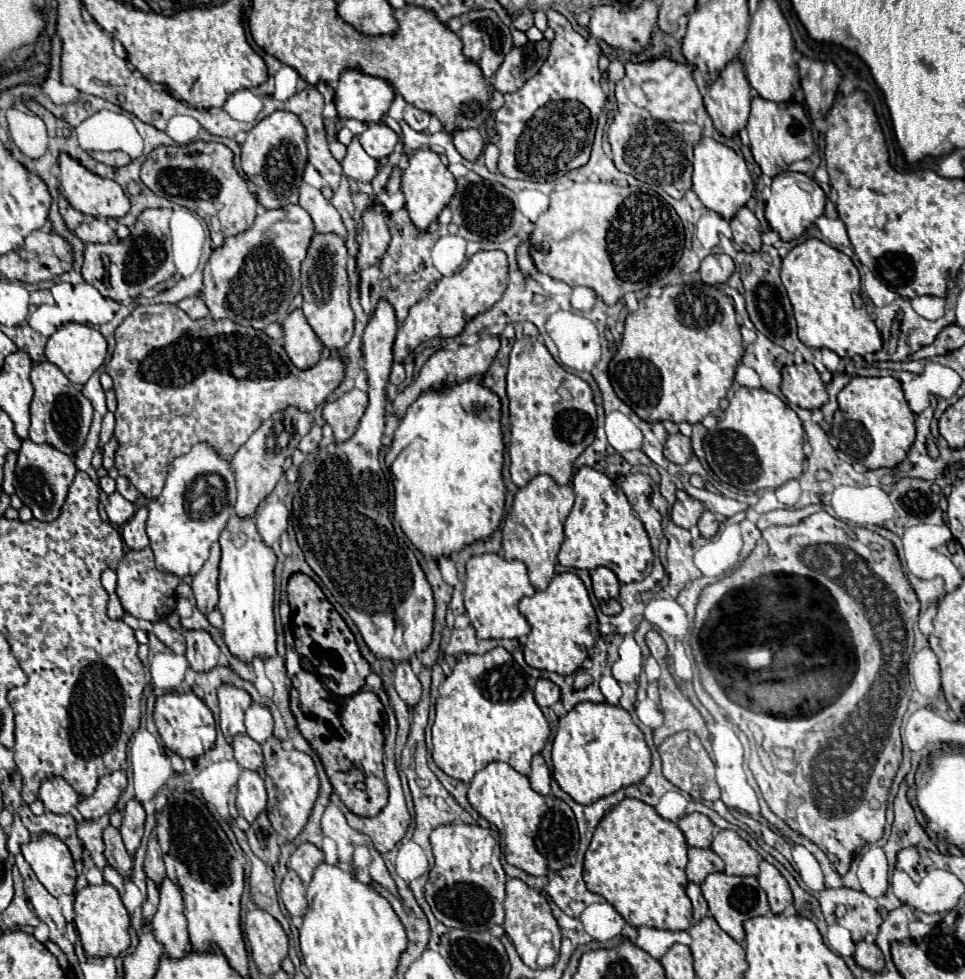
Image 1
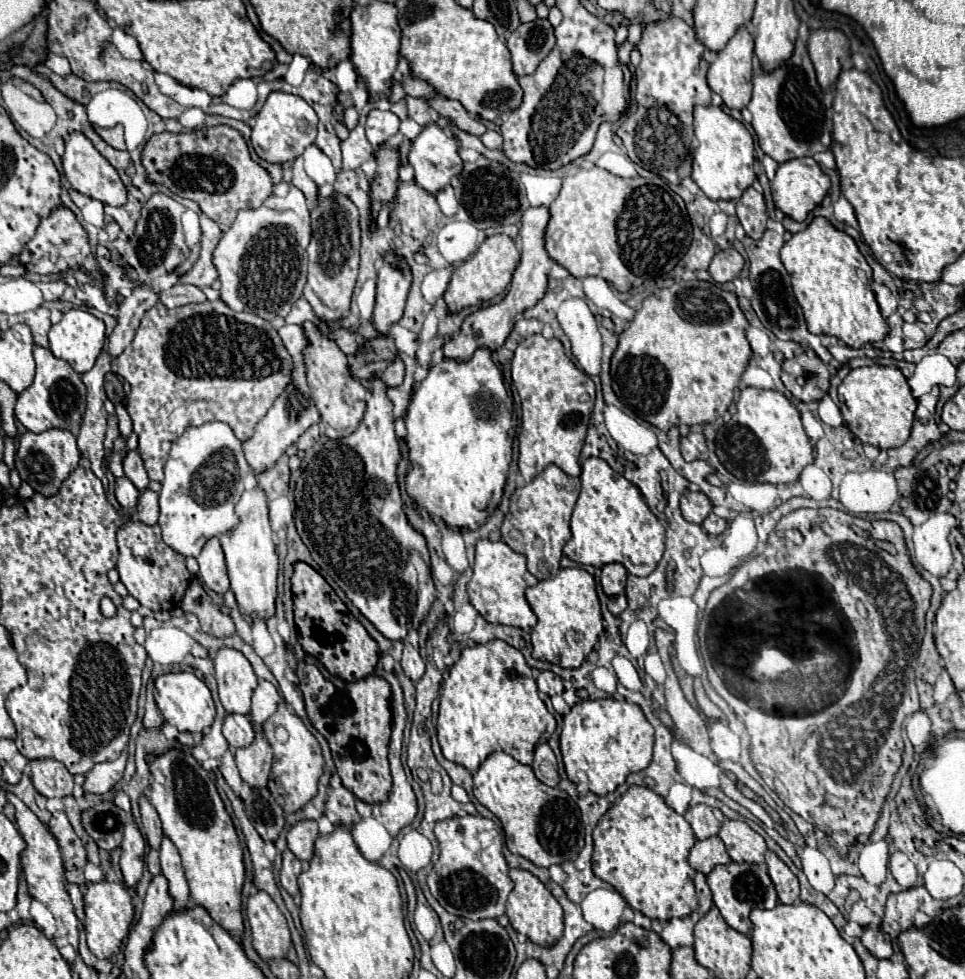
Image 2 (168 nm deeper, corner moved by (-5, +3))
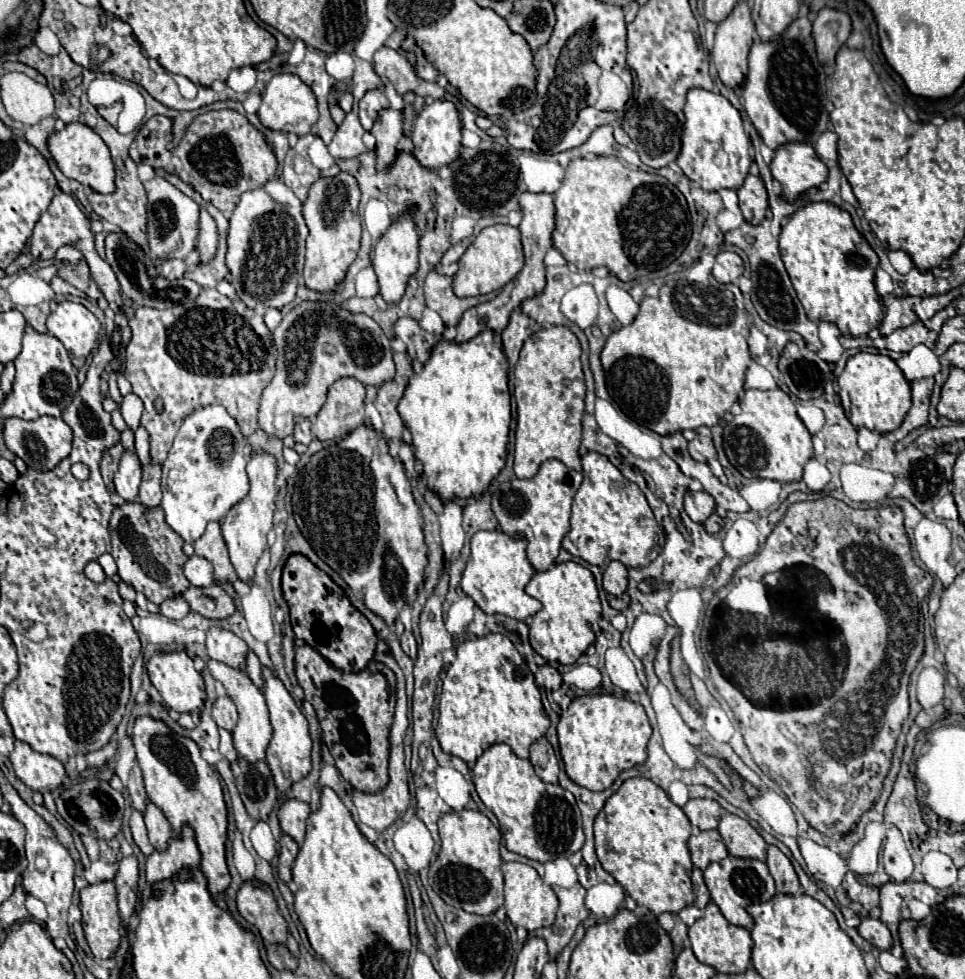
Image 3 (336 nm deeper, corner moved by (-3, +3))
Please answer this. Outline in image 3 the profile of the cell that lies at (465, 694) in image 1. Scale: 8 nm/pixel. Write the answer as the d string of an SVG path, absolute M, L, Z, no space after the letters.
M492 634L476 640L462 642L456 650L456 660L450 664L442 696L440 696L440 718L436 724L436 738L446 754L462 758L468 768L474 768L476 760L482 756L486 748L492 744L508 744L518 758L528 760L528 748L546 734L550 720L544 712L540 690L534 682L532 672L526 666L526 660L514 648L514 644L504 634Z

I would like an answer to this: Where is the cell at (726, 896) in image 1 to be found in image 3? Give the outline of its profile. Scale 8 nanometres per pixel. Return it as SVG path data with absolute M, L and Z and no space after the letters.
M728 856L720 862L712 862L704 870L704 882L710 890L710 896L712 896L714 904L720 908L724 918L730 924L742 926L746 930L752 928L752 916L746 912L746 908L750 904L756 904L756 902L768 902L776 894L774 892L774 880L768 872L768 866L760 860L750 860L750 858Z

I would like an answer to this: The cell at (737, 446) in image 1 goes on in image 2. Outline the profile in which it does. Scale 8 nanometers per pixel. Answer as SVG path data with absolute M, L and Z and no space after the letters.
M739 383L740 391L744 390L736 404L736 412L716 436L716 456L730 474L746 482L796 482L800 472L814 462L812 444L804 432L798 410L782 392L776 390L776 384L774 388L745 387L749 386L740 388Z

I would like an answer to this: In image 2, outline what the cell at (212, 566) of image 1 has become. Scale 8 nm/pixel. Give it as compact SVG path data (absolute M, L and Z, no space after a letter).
M210 538L204 544L204 548L198 556L198 564L200 564L200 580L206 588L210 588L218 594L226 594L230 590L224 552L222 552L218 538Z

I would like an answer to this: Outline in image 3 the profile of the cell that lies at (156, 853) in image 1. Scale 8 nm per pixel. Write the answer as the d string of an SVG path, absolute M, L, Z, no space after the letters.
M134 766L130 770L130 778L126 782L126 788L130 792L130 800L132 800L132 808L138 810L138 812L146 812L146 804L148 804L148 796L146 796L146 790L144 790L144 782L142 782L142 774L140 774L140 768Z

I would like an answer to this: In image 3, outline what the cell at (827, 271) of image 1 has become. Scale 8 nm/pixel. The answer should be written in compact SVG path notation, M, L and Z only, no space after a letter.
M828 202L796 210L780 232L780 254L792 286L812 322L834 322L844 336L866 336L884 320L884 306L874 286L876 252L858 234L848 212Z

